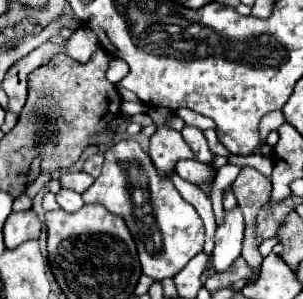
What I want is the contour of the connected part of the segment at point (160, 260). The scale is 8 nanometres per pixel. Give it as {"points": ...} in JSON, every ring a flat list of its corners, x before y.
{"points":[[122,140,110,146,104,158,102,174,82,194,82,200,86,204,102,204,108,212,126,220,138,248,142,274,158,282,174,278,198,252,202,252,204,226,200,216,180,196,170,180,162,180,158,176,150,156,136,140]]}

